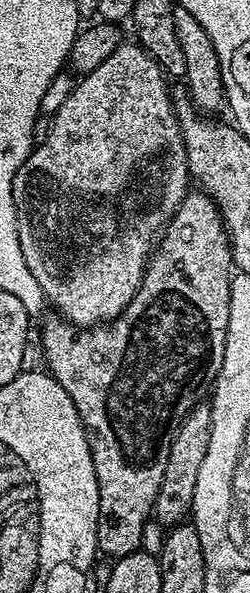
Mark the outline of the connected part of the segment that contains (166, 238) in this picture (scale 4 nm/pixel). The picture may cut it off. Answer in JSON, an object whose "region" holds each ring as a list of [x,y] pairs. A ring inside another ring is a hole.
{"region":[[[205,192],[187,193],[185,200],[178,205],[178,211],[170,217],[170,222],[160,238],[160,245],[150,255],[150,262],[142,277],[136,296],[124,308],[119,318],[109,324],[79,328],[61,316],[53,316],[42,326],[42,354],[46,357],[45,369],[72,396],[72,404],[76,404],[76,412],[80,412],[80,420],[84,424],[84,432],[88,436],[88,448],[92,452],[92,464],[96,468],[98,487],[100,488],[100,516],[98,517],[98,548],[107,559],[117,560],[125,554],[141,547],[141,532],[146,522],[151,521],[156,492],[160,488],[160,480],[164,476],[164,468],[168,464],[168,452],[172,440],[176,436],[183,418],[189,410],[194,409],[202,393],[213,387],[224,360],[224,344],[228,336],[228,312],[230,311],[230,280],[232,277],[232,261],[230,240],[222,222],[217,203]]]}

